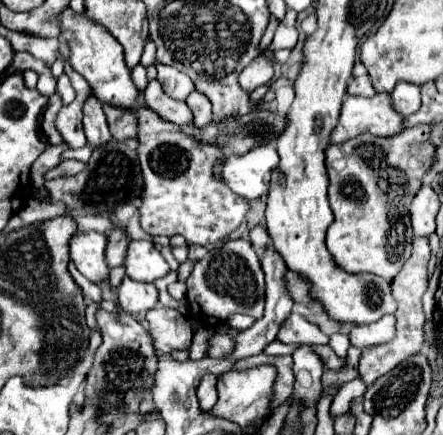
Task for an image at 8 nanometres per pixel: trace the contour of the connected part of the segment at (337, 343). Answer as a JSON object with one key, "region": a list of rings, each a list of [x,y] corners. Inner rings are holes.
{"region":[[[333,333],[333,335],[329,337],[329,343],[327,343],[327,345],[333,349],[333,353],[335,353],[337,357],[345,357],[347,349],[351,347],[349,339],[347,339],[345,335],[339,335],[339,333]]]}

